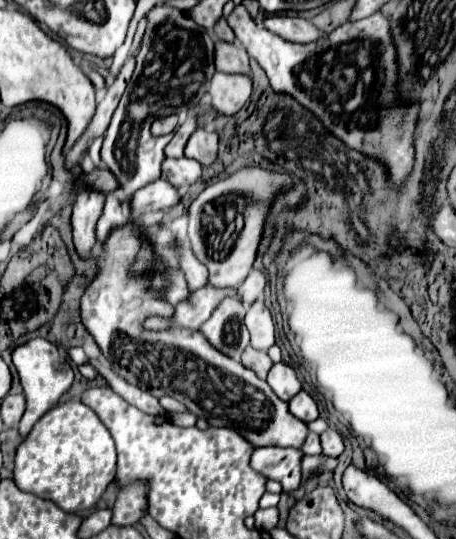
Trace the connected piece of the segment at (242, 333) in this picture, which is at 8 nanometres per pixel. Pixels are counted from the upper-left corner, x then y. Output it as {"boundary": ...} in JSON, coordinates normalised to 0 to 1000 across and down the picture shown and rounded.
{"boundary":[[[493,553],[467,575],[463,590],[441,605],[458,635],[515,668],[524,668],[529,653],[546,642],[546,612],[533,597],[537,579],[542,571],[529,564],[524,553]]]}

